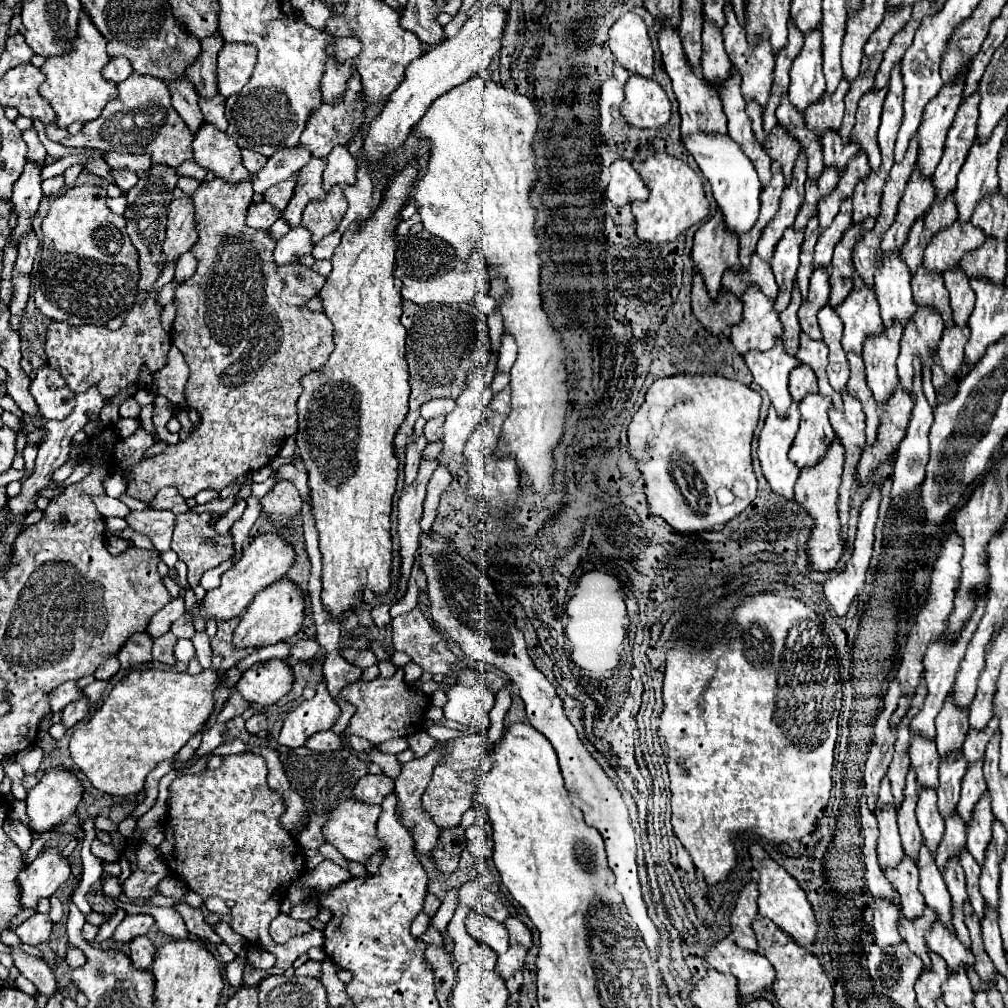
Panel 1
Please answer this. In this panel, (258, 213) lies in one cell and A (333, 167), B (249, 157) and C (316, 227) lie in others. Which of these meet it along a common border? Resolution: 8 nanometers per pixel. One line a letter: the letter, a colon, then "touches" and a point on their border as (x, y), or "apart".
A: apart
B: apart
C: apart

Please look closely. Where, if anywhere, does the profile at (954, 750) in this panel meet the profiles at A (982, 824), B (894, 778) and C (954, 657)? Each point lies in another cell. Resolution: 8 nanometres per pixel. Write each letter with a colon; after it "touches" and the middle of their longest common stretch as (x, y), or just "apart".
A: apart
B: apart
C: touches (938, 715)

